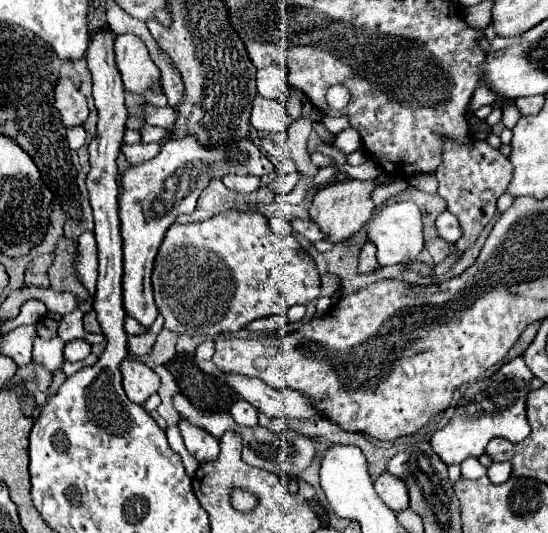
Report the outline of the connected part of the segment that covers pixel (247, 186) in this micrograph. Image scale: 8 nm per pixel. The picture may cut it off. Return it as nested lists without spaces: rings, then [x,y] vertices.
[[[225,176],[223,184],[229,190],[237,190],[237,192],[249,194],[249,192],[255,192],[261,186],[261,178],[255,178],[255,176]]]

